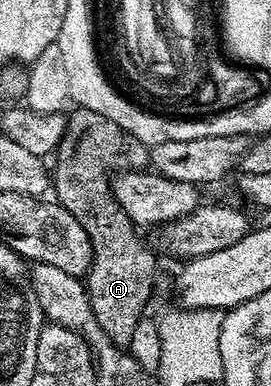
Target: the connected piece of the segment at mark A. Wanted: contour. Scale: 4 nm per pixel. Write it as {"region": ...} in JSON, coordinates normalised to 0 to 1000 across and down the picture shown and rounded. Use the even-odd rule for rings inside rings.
{"region":[[[280,272],[247,290],[244,306],[251,321],[236,337],[236,352],[199,394],[199,415],[207,412],[207,443],[199,433],[199,500],[207,495],[207,505],[199,505],[199,516],[203,523],[225,526],[247,547],[273,552],[273,562],[288,567],[288,583],[303,583],[303,593],[317,598],[317,614],[332,619],[339,692],[328,694],[317,715],[317,751],[347,821],[362,832],[376,863],[391,863],[391,873],[406,873],[406,883],[424,899],[472,904],[494,852],[506,850],[517,826],[535,824],[539,816],[531,793],[542,790],[546,769],[561,759],[576,661],[517,622],[520,601],[506,583],[480,573],[480,562],[465,562],[465,552],[413,505],[399,433],[450,443],[542,435],[554,422],[554,391],[524,365],[509,365],[509,355],[465,345],[465,334],[450,324],[421,324],[421,313],[406,313],[406,303],[376,303],[369,288]]]}

